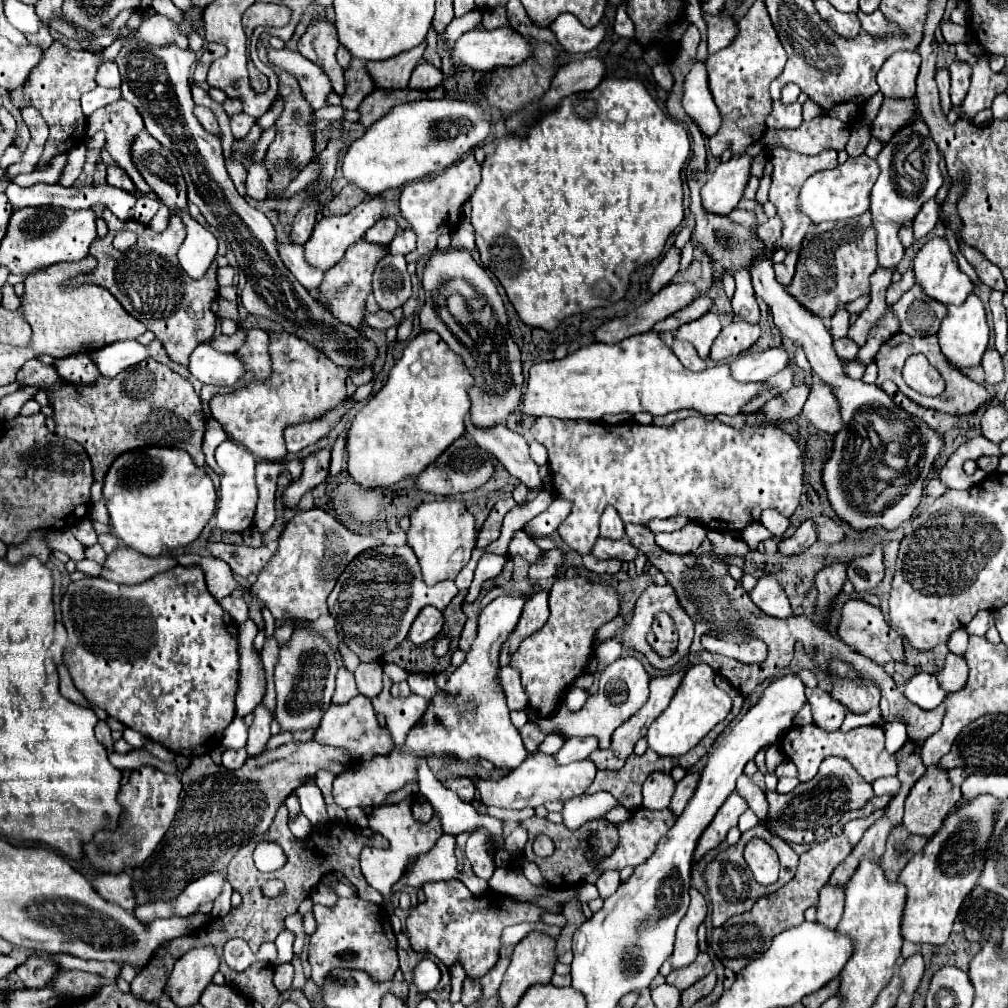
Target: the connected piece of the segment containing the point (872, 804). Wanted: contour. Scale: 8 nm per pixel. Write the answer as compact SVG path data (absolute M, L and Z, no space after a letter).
M881 795L881 797L873 797L873 799L869 799L867 801L867 805L863 807L863 809L857 809L857 811L853 811L853 813L845 813L845 817L839 821L841 825L845 825L845 823L849 823L851 819L857 819L857 817L867 817L867 815L871 815L873 811L877 811L877 809L885 809L889 803L887 801L891 801L893 799L893 795Z

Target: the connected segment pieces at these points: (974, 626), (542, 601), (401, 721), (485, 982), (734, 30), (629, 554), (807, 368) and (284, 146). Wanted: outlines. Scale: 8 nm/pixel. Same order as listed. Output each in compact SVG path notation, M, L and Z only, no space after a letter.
M981 611L981 613L977 613L977 617L973 617L973 621L967 625L967 633L969 633L969 635L983 637L989 627L993 627L993 613L991 613L991 611Z
M541 591L541 593L535 593L531 595L527 601L525 601L525 607L523 607L523 613L521 613L521 619L515 627L515 631L509 635L507 643L503 645L503 651L501 651L501 657L499 657L499 663L501 667L509 665L511 661L511 655L517 651L519 643L533 635L535 631L539 631L545 621L549 619L549 605L547 605L547 591Z
M384 674L383 691L377 699L373 699L373 707L375 711L381 711L385 715L387 729L391 731L395 745L403 747L411 725L419 721L430 702L416 694L411 694L408 698L391 697L389 689L392 684L391 679Z
M501 957L501 959L497 961L497 965L495 965L483 979L479 979L481 985L483 985L483 995L485 995L485 997L497 995L499 985L501 985L501 979L503 979L507 967L509 967L509 957Z
M701 11L701 17L707 25L707 47L709 47L709 55L717 53L719 49L723 49L725 45L733 43L733 39L739 33L737 21L731 15L707 15Z
M603 537L597 539L597 545L593 547L593 555L597 559L619 559L619 561L635 561L637 557L637 549L631 545L629 539L621 539L621 541L605 541Z
M799 348L795 353L795 363L799 368L801 368L804 371L805 385L811 387L814 373L802 348Z
M263 33L261 35L261 39L259 39L257 43L257 52L259 59L273 67L276 74L279 77L279 99L283 101L283 113L279 115L279 119L275 121L275 127L277 127L277 135L275 135L275 141L273 141L273 145L271 145L271 149L269 149L269 153L267 153L267 159L265 159L265 167L269 169L269 173L271 173L271 179L273 179L273 185L275 185L275 191L283 191L289 183L291 183L291 179L293 179L293 171L289 171L289 169L285 169L285 167L281 167L279 171L275 169L275 161L279 161L281 165L285 165L285 161L293 161L299 169L301 167L305 167L313 157L315 157L315 153L313 153L313 127L311 127L311 119L313 119L313 107L305 101L305 97L303 97L303 93L301 93L301 89L299 86L298 81L290 75L289 73L285 71L281 71L281 69L273 66L267 57L267 49L265 48L265 45L271 45L271 47L275 47L275 49L281 49L281 47L285 47L285 41L281 41L279 37L273 37L273 35L269 35L269 33Z

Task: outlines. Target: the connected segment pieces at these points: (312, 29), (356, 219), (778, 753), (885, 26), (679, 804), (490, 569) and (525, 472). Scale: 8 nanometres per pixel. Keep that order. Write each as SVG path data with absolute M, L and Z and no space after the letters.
M327 17L313 19L297 43L297 51L309 61L323 67L331 79L335 93L341 95L345 91L345 85L343 85L343 69L335 59L337 47L339 47L339 41L335 37L335 27Z
M371 199L371 201L363 201L359 203L355 209L351 209L347 215L341 217L325 217L321 219L315 229L313 235L309 237L307 245L303 245L305 249L305 261L309 265L313 265L315 269L327 271L331 269L337 261L341 261L341 257L345 255L347 247L353 245L357 239L361 239L365 235L365 231L377 221L381 219L381 211L383 211L383 201L381 199Z
M771 745L769 749L767 749L767 769L773 773L775 769L777 769L777 765L785 759L785 753L781 751L781 747L779 745Z
M877 9L875 13L871 13L871 15L865 15L863 11L859 11L857 17L859 17L859 21L861 21L861 27L863 27L867 33L871 33L871 35L885 35L885 33L899 31L897 25L885 21L885 15L879 13L879 9Z
M687 771L687 775L677 783L677 789L675 789L675 795L671 799L669 809L673 809L673 813L679 815L687 807L697 785L699 785L699 771Z
M486 553L483 555L477 564L474 578L465 601L473 603L479 597L481 585L485 581L497 577L507 561L507 555L497 555L494 553Z
M465 415L465 433L481 449L495 455L497 461L503 463L503 467L529 489L539 487L543 483L539 477L539 467L529 457L529 445L521 435L507 431L503 425L477 427L473 425L469 415Z

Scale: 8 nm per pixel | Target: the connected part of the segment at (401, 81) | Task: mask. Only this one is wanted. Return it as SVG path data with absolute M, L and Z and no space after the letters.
M425 43L385 61L369 61L365 69L377 89L405 89L413 67L421 61L423 51Z

